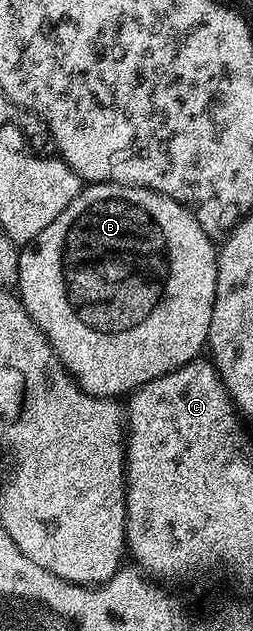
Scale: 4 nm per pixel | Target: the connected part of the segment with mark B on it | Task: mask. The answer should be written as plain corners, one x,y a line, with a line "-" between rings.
96,182
84,185
77,197
67,205
65,212
61,212
61,216
57,216
57,220
53,220
53,224
49,224
49,228
41,232
41,236
37,236
20,249
17,293
23,301
25,312
29,312
37,328
41,328
53,352
59,357
64,368
71,373
77,385
94,398
118,399
119,394
130,395
139,387
149,384
149,380
157,380
170,370
176,370
195,361
204,353
209,336
209,324
213,316
218,263
217,246
211,235
203,231
191,211
186,210
177,200
140,186
118,186
115,182

